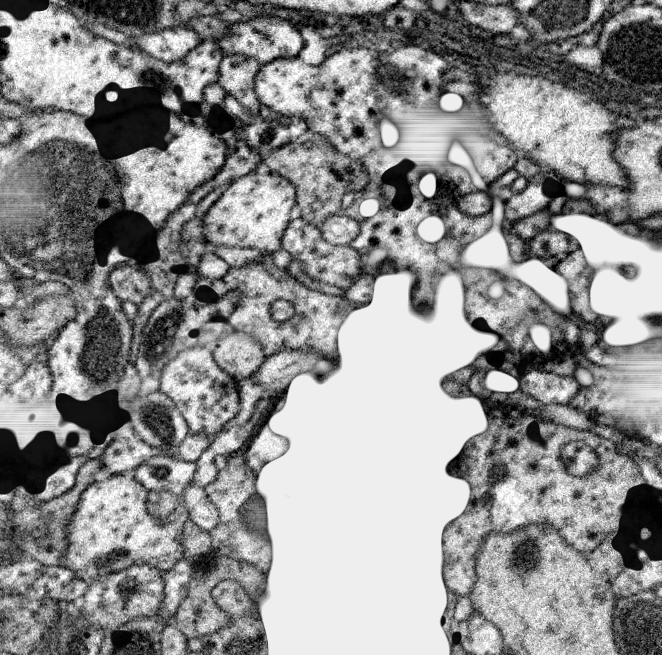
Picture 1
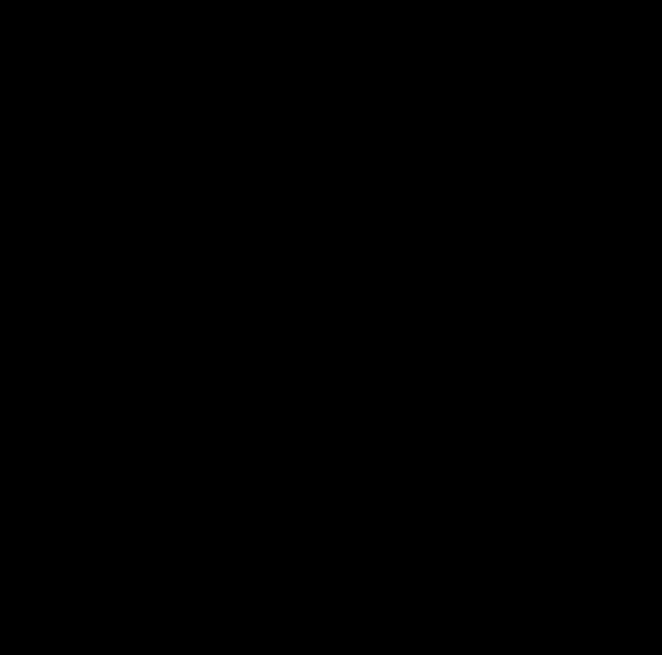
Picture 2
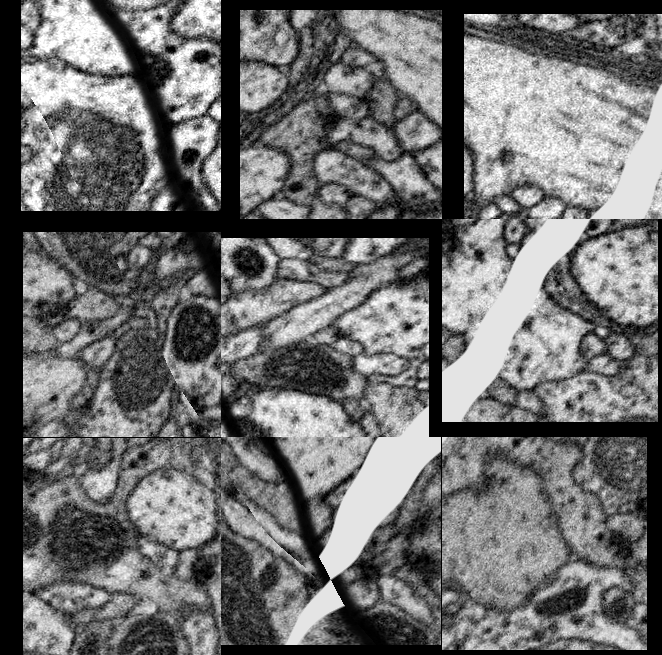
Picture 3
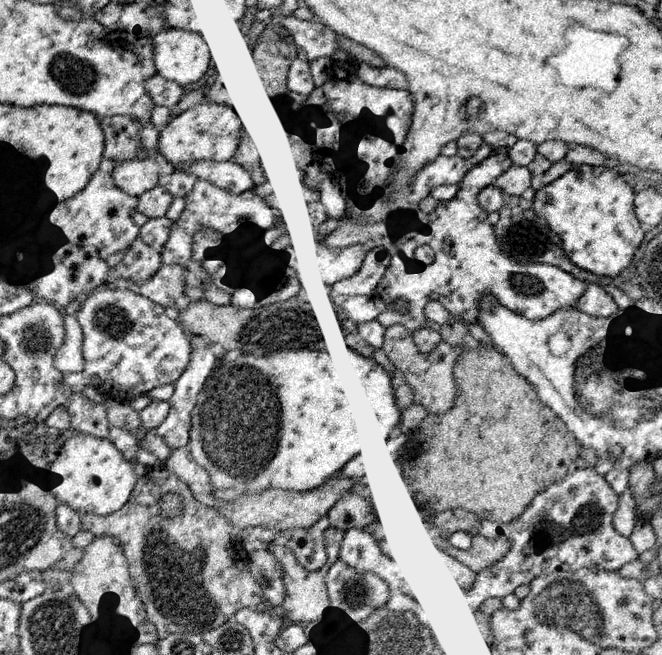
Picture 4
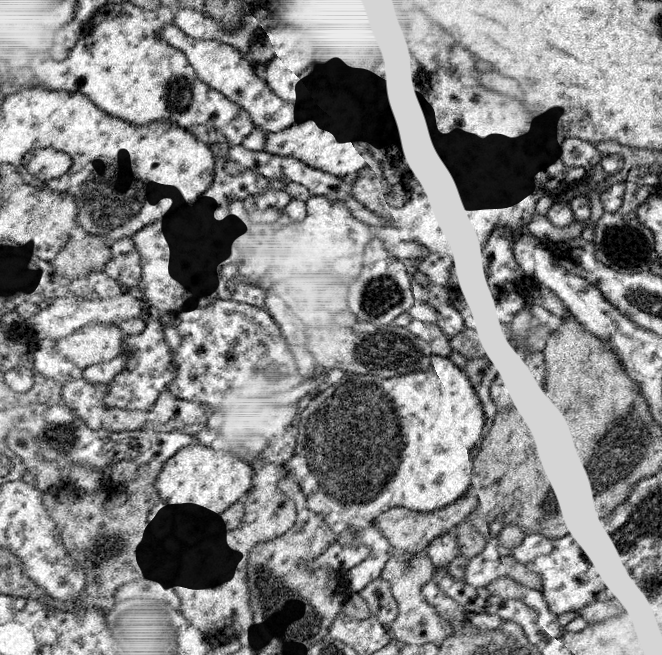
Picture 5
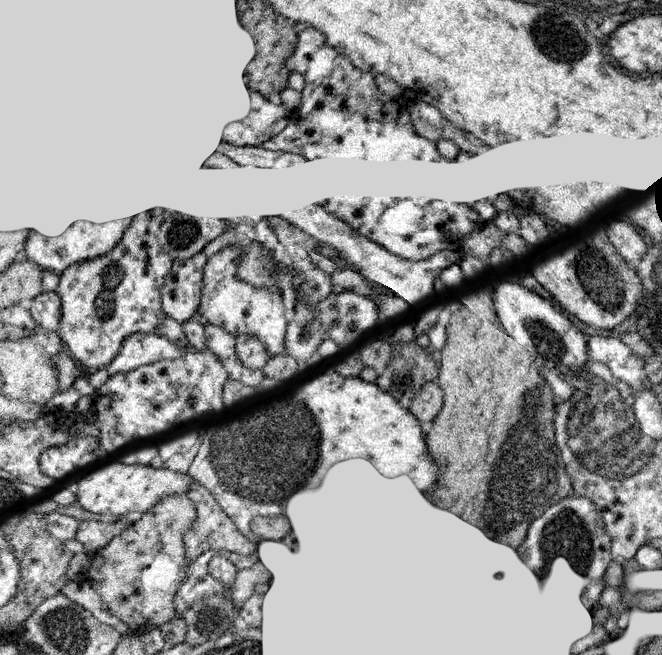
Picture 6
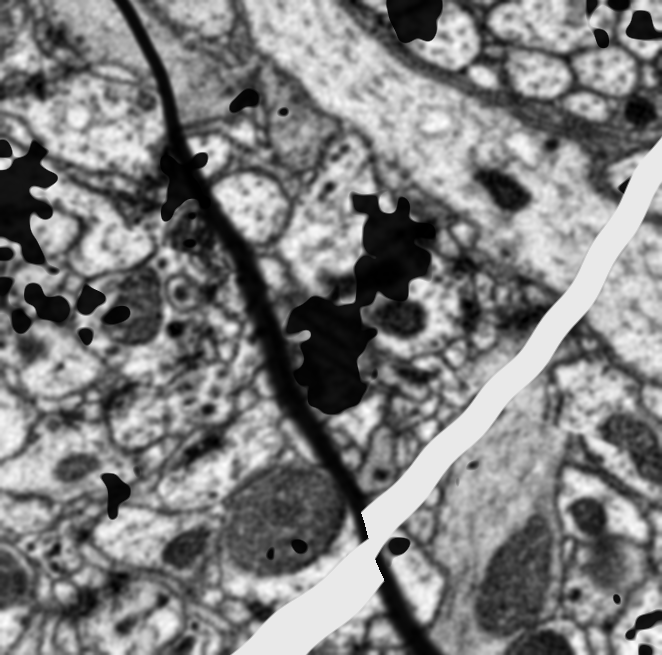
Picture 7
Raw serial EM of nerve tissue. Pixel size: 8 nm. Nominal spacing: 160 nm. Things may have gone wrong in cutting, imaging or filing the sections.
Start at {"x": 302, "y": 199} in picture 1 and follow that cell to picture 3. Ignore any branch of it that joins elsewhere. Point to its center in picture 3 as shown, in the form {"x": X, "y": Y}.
{"x": 302, "y": 132}

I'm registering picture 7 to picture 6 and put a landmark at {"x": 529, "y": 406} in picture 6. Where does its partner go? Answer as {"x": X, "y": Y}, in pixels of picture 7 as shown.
{"x": 531, "y": 539}

